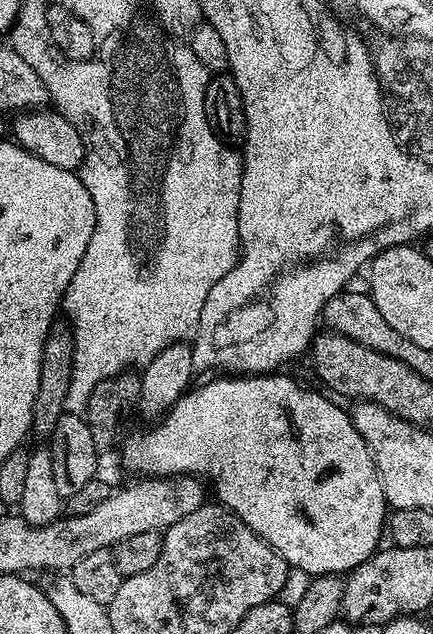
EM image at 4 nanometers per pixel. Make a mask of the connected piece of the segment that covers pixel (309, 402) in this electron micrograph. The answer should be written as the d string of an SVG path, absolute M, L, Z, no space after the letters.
M284 372L259 373L256 375L217 375L214 381L206 383L202 389L190 388L177 402L169 408L168 413L150 427L146 433L133 433L129 438L122 440L121 461L130 469L133 475L148 475L149 477L180 477L182 475L196 475L202 479L210 477L217 488L216 500L229 509L255 535L259 535L269 544L290 566L301 569L310 575L345 575L355 566L361 565L378 552L383 541L383 530L387 525L387 502L383 495L381 476L377 474L377 468L373 462L367 443L359 435L359 431L353 426L353 418L345 413L333 401L324 397L324 392L316 393L313 389L304 389L297 381L284 377Z

